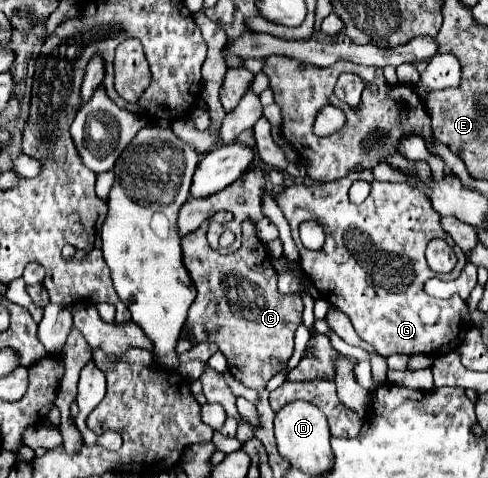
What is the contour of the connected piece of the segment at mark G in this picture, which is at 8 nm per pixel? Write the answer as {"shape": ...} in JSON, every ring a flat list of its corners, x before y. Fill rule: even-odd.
{"shape":[[361,171,329,183,285,187,275,199,291,225,295,245,301,253,301,267,309,281,317,287,321,299,347,313,357,335,379,355,415,355,427,349,425,355,439,357,461,345,471,327,469,307,459,295,449,299,425,295,425,281,437,277,425,261,425,247,431,239,439,237,455,251,457,267,447,275,439,275,443,281,457,279,467,265,467,257,441,229,439,213,431,209,423,193,403,183,377,181,371,171],[357,179,371,183,371,193,361,205,353,205,347,195],[305,219,315,219,323,225,325,247,321,251,309,251,301,245,299,223]]}

